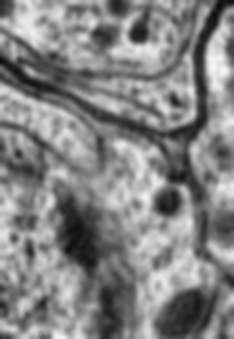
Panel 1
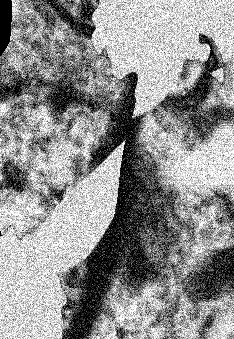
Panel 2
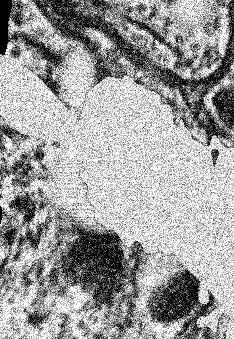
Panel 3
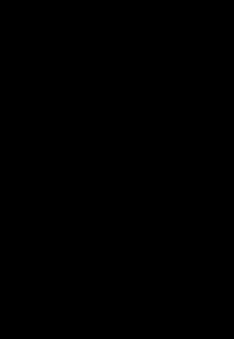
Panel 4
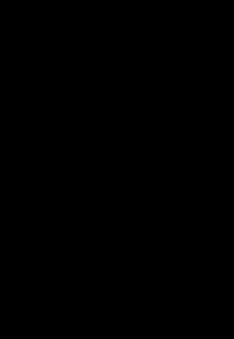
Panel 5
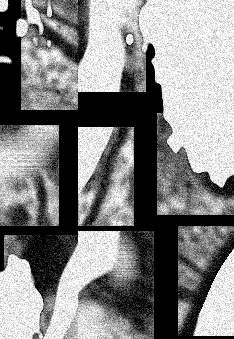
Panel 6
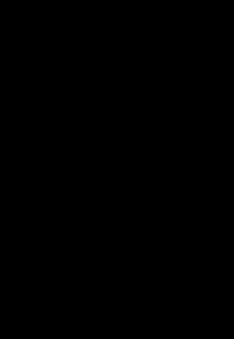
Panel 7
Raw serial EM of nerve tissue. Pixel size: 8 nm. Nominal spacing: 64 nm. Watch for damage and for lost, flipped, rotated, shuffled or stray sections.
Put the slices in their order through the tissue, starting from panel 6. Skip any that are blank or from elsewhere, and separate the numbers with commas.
6, 2, 3, 1

